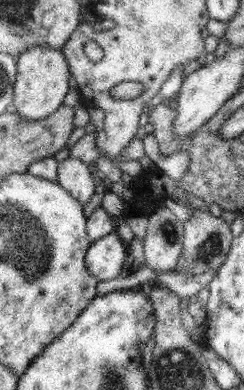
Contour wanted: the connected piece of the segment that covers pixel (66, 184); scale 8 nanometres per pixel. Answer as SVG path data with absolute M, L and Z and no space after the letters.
M66 158L57 164L57 181L82 206L94 196L95 185L90 168L78 158Z

